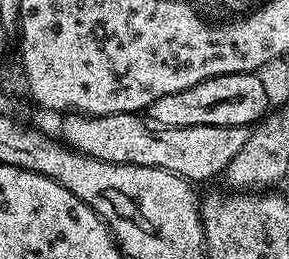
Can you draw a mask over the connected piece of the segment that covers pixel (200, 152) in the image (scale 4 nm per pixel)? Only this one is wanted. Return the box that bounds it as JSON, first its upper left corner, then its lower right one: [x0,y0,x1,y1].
[62,113,249,179]

